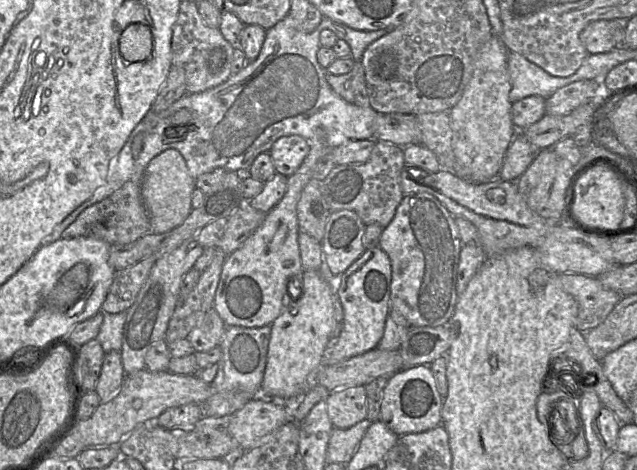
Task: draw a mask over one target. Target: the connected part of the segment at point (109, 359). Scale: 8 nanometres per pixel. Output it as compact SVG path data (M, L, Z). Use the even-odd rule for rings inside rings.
M121 351L105 353L99 379L94 389L101 402L109 401L117 393L125 376Z

